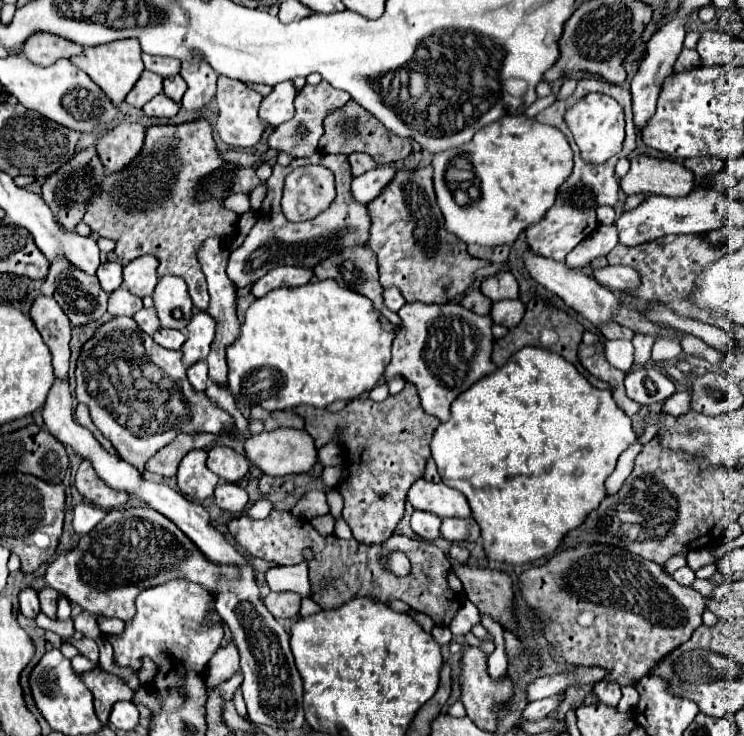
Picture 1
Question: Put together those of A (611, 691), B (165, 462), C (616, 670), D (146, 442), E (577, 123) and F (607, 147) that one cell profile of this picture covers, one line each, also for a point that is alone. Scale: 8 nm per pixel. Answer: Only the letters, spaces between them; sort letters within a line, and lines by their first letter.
A
B
C
D
E F

